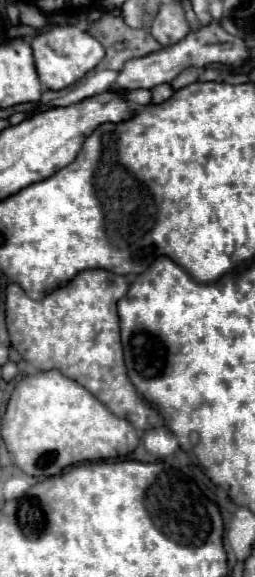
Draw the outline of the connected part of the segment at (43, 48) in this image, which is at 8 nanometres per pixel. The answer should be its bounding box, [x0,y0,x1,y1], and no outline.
[31,24,105,90]

